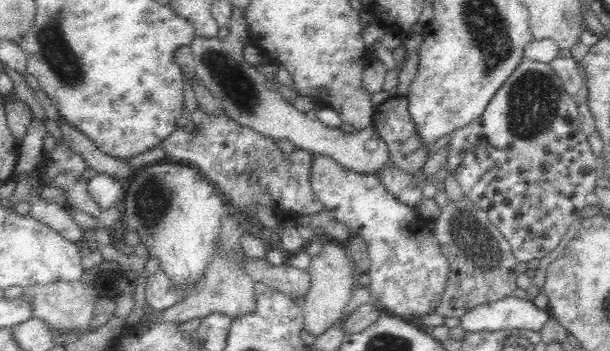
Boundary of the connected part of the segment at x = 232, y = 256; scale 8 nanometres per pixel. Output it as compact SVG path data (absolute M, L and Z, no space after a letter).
M229 211L226 214L228 218L222 218L222 225L219 229L215 258L205 270L204 286L198 290L198 293L185 296L182 301L177 302L166 311L157 312L155 318L161 324L184 323L195 318L202 319L213 313L224 314L234 320L256 311L255 287L257 284L243 271L243 262L240 261L240 258L244 256L241 237L248 232L241 229L239 216L234 216Z

